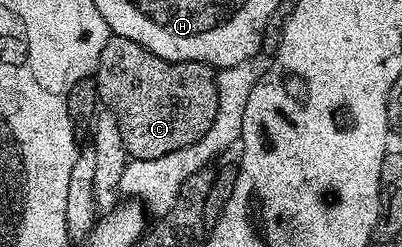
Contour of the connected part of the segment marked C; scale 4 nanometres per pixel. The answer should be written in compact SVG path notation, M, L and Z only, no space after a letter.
M110 35L95 73L98 101L119 122L126 157L154 160L198 144L219 110L217 72L210 64L168 60L151 54L131 38Z

